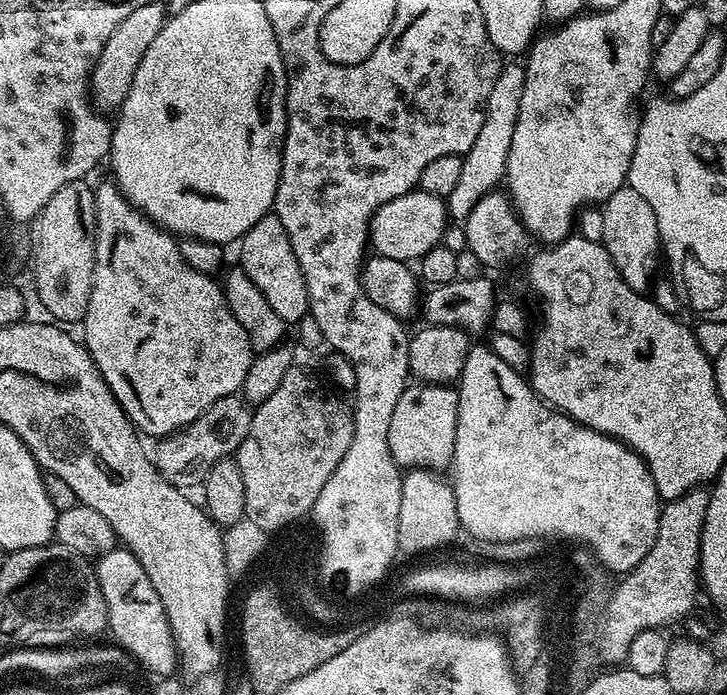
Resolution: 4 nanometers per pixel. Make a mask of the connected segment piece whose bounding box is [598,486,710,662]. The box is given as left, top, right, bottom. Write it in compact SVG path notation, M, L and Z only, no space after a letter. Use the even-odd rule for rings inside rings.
M691 488L682 498L667 501L660 509L658 534L654 546L638 562L638 566L611 589L611 596L598 628L598 648L608 660L624 662L628 659L630 642L642 630L663 629L664 624L683 621L693 611L698 592L700 571L700 539L706 522L706 506L710 506L709 489Z

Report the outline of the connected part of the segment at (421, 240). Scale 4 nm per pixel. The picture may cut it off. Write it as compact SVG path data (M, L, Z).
M413 190L398 198L390 198L390 202L386 202L376 211L368 226L370 248L377 256L416 262L421 256L434 250L434 246L442 243L449 225L445 197Z

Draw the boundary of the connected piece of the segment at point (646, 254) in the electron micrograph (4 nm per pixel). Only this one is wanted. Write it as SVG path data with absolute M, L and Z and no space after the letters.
M625 184L604 201L600 211L602 211L600 240L610 254L619 276L634 291L639 293L647 291L653 283L656 260L660 258L662 248L654 210L642 194Z

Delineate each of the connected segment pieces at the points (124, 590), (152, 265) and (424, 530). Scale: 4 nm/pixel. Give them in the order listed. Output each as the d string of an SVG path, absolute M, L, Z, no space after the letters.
M114 546L95 561L98 586L102 586L102 598L106 598L108 611L107 631L120 648L137 664L157 672L157 677L167 677L178 668L176 637L168 625L168 615L160 601L158 590L148 577L148 569L141 557L135 556L124 546Z
M108 182L108 184L100 185L97 183L94 191L96 194L94 198L94 206L96 207L96 235L94 237L96 253L94 254L94 274L92 275L90 302L82 321L82 327L84 327L82 343L91 354L93 362L98 366L106 386L110 386L114 398L122 406L122 410L128 415L129 420L136 425L137 429L145 437L147 437L146 435L156 436L155 438L171 436L172 433L179 432L180 429L193 424L211 404L218 402L218 398L237 395L243 389L246 382L246 370L250 370L254 355L252 343L248 337L248 332L242 330L242 326L238 323L238 318L234 318L234 314L230 314L223 287L213 277L198 274L198 270L193 270L186 263L186 258L182 258L180 253L177 237L159 228L154 221L149 220L140 209L133 206L123 196L115 183Z
M414 468L403 473L402 502L398 502L398 549L404 552L432 552L444 548L456 535L461 535L456 494L451 483L443 480L443 475L426 468Z

